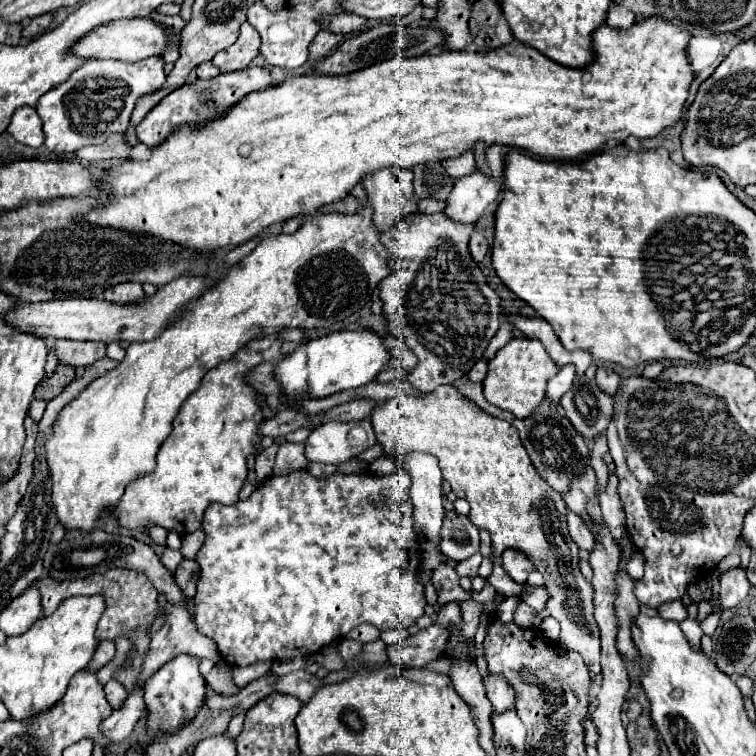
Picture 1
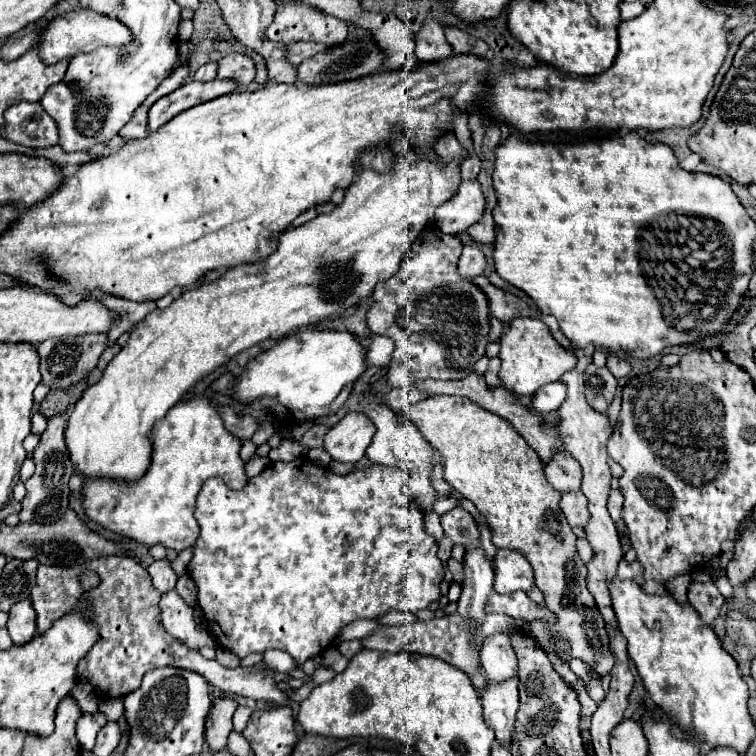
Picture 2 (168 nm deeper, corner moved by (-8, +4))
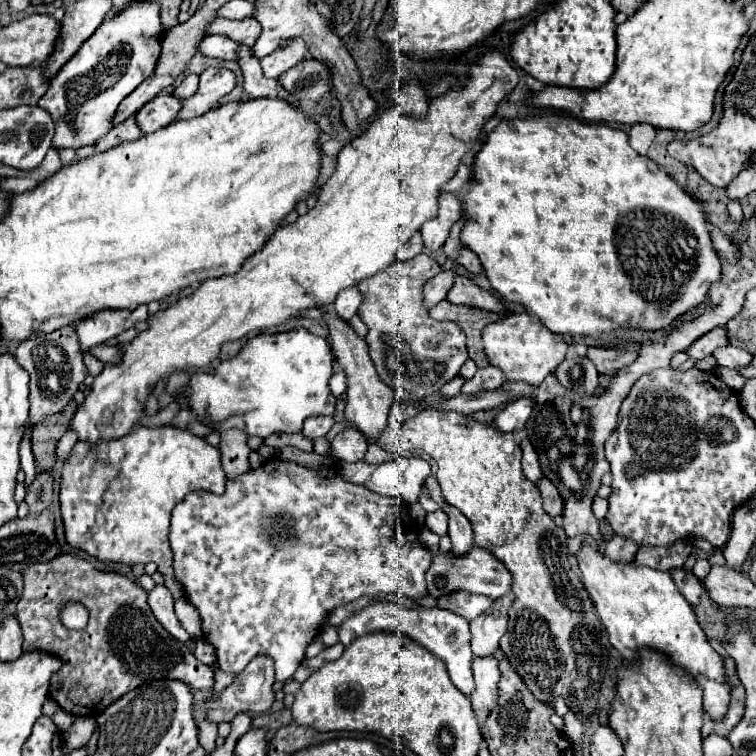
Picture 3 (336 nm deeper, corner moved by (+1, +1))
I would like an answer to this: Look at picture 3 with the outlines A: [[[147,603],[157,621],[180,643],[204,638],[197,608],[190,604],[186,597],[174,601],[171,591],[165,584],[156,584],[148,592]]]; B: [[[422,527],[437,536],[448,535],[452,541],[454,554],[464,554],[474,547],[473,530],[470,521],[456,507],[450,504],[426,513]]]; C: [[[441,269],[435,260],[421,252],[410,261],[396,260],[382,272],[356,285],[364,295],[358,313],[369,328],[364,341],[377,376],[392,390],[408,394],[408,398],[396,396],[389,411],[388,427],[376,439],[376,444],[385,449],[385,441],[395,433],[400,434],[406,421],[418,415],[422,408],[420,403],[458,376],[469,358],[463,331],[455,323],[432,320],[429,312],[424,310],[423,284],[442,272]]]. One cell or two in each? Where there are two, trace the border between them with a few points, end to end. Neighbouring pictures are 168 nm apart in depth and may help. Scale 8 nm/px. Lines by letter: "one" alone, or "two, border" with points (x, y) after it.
A: two, border (174, 601), (173, 612), (176, 619), (192, 638)
B: two, border (442, 509), (447, 516), (448, 534)
C: one

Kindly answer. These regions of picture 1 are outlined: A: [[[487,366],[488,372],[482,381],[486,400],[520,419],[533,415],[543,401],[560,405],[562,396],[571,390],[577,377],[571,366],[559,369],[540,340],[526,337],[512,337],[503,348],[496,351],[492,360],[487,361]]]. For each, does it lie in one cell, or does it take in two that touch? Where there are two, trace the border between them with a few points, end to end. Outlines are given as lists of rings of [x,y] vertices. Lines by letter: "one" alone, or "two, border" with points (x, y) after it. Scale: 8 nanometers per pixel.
A: two, border (559, 369), (546, 382), (545, 400)

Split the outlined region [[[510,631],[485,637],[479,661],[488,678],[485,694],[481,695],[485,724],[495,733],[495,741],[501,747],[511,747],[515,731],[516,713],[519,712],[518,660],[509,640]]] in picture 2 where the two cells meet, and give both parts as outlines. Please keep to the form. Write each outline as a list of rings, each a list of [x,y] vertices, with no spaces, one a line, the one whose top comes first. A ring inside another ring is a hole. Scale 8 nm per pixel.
[[[510,631],[485,637],[479,661],[488,683],[501,684],[518,679],[518,660],[509,640]]]
[[[519,679],[507,680],[507,683],[488,683],[485,694],[481,695],[483,718],[485,724],[495,733],[495,741],[501,747],[511,747],[515,731],[516,713],[519,712]]]

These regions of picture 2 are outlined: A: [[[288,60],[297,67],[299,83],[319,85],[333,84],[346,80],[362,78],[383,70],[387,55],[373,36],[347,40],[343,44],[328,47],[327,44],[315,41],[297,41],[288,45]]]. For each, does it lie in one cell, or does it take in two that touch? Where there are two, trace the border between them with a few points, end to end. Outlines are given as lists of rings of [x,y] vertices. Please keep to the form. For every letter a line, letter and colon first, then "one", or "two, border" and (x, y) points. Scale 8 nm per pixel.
A: two, border (328, 48), (311, 55), (298, 67)

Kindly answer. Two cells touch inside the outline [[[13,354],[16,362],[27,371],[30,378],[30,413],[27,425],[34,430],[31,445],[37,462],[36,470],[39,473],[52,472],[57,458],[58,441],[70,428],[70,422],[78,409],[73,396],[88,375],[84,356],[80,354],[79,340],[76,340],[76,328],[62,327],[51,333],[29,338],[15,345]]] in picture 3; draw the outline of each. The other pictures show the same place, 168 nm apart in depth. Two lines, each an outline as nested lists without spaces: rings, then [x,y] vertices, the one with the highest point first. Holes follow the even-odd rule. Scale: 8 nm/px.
[[[62,327],[51,333],[29,338],[15,345],[13,354],[16,362],[27,371],[30,378],[28,396],[30,413],[27,425],[34,430],[42,421],[65,409],[88,375],[84,356],[80,354],[79,340],[76,340],[76,328]]]
[[[72,400],[61,413],[51,415],[51,418],[45,419],[41,424],[34,427],[31,445],[37,462],[37,472],[52,472],[57,458],[58,441],[70,428],[70,422],[73,420],[77,409],[77,404]]]

